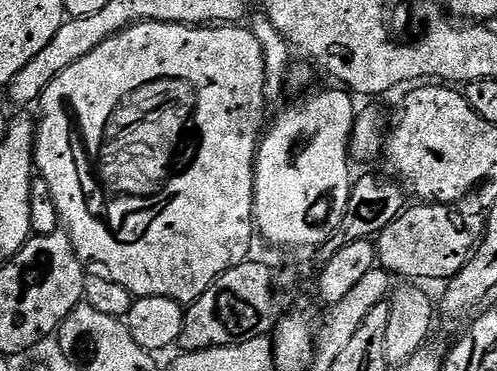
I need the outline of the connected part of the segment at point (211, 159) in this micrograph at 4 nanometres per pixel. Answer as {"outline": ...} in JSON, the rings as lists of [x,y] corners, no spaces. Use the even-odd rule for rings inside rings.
{"outline":[[[146,20],[139,24],[131,24],[126,30],[116,32],[110,38],[106,38],[106,42],[102,42],[102,46],[98,46],[98,50],[90,50],[90,54],[86,54],[86,58],[78,58],[78,62],[74,62],[74,66],[70,66],[66,70],[62,70],[62,74],[58,74],[58,78],[54,78],[54,82],[50,82],[50,86],[46,86],[46,90],[38,101],[38,109],[40,108],[40,120],[36,124],[36,154],[34,157],[34,168],[42,179],[46,182],[46,186],[50,186],[50,194],[54,198],[54,206],[58,210],[63,227],[66,229],[68,236],[72,240],[74,250],[78,254],[78,258],[83,260],[85,265],[101,264],[103,271],[114,282],[118,282],[118,286],[126,286],[126,290],[130,290],[133,297],[141,296],[157,296],[158,298],[170,298],[176,300],[181,306],[187,306],[195,302],[202,293],[213,284],[222,274],[226,274],[226,270],[230,270],[234,266],[243,264],[249,259],[252,248],[252,236],[254,237],[254,178],[256,177],[256,150],[260,147],[262,133],[266,128],[266,120],[264,124],[264,104],[266,105],[266,97],[264,87],[266,86],[266,62],[262,54],[262,46],[258,42],[258,38],[248,26],[189,26],[187,24],[163,24],[162,22],[154,22]]]}

